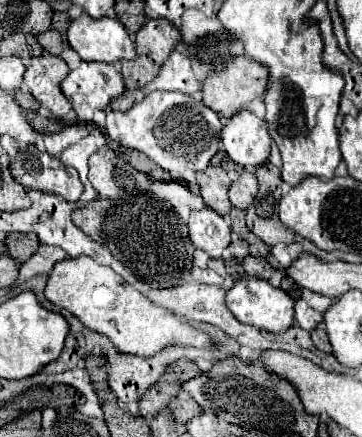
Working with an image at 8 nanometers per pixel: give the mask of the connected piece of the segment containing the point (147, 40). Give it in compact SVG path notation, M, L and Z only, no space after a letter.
M149 20L135 40L137 50L165 50L171 54L181 44L181 32L167 20Z

